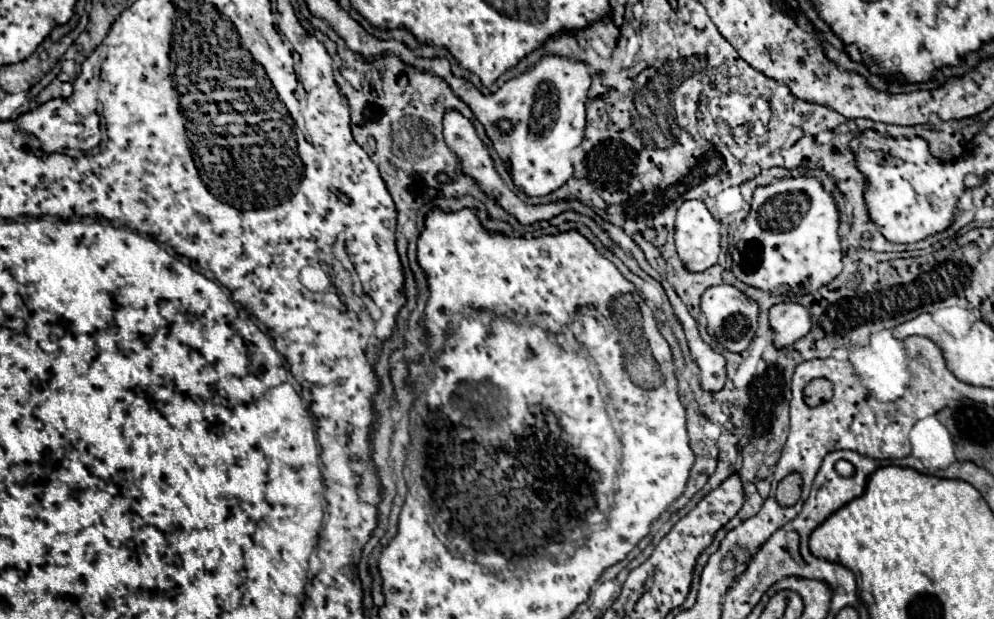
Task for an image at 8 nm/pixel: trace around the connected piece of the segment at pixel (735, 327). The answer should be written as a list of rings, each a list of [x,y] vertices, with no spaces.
[[[720,284],[714,288],[708,288],[700,298],[700,310],[706,318],[708,334],[714,334],[718,338],[718,344],[726,348],[728,352],[742,352],[748,348],[750,340],[756,334],[758,326],[758,304],[754,300],[746,298],[742,292],[738,292],[734,286]]]

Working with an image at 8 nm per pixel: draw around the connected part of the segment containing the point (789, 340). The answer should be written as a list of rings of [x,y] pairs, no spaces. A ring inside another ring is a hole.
[[[782,302],[770,308],[770,328],[774,332],[774,346],[788,348],[810,330],[810,312],[796,302]]]

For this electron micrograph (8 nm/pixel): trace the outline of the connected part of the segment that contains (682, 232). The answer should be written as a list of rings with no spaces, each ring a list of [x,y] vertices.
[[[688,200],[678,208],[678,216],[674,224],[674,242],[676,242],[678,258],[682,260],[688,272],[704,272],[716,264],[720,254],[720,224],[712,218],[704,202]]]

